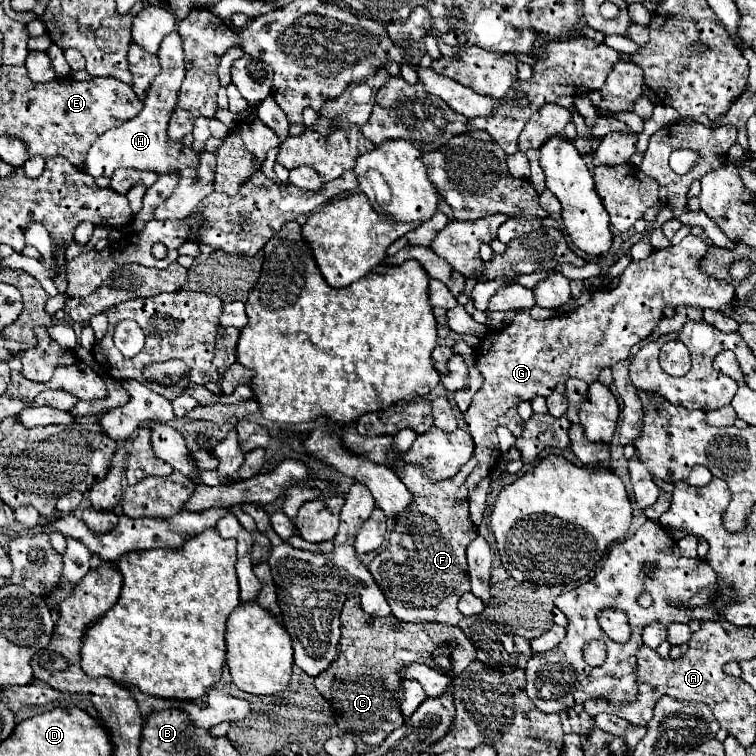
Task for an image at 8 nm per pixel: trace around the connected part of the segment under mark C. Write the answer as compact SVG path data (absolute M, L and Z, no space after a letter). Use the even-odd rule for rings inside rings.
M349 598L341 610L341 642L339 642L337 660L333 660L327 670L323 670L319 676L315 676L315 688L327 702L331 702L335 722L343 722L345 734L353 734L371 746L381 744L393 730L397 730L405 722L403 714L399 714L399 702L395 702L395 690L399 688L399 682L403 682L403 678L399 678L399 668L403 668L405 664L419 662L419 664L427 664L427 666L439 670L439 666L435 666L433 654L431 654L431 650L439 648L439 646L447 646L451 650L451 654L449 654L451 668L445 672L449 678L453 678L455 674L461 674L467 668L467 664L471 660L475 660L475 646L467 640L467 636L457 626L407 624L407 622L399 622L393 616L375 618L361 610L359 598ZM383 644L385 644L385 664L383 664L381 652L379 652Z

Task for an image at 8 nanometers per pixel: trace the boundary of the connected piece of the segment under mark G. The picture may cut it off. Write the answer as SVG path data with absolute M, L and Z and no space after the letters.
M689 234L677 246L653 250L645 260L631 262L627 266L627 270L623 272L623 276L619 278L619 284L615 288L595 290L593 296L589 298L589 302L579 306L577 310L573 310L569 314L559 314L559 316L555 316L551 320L543 320L543 322L533 320L527 310L519 310L515 320L509 326L505 326L503 330L493 330L483 338L483 344L477 348L477 368L483 374L485 382L479 388L479 392L475 394L475 398L463 418L465 430L471 434L471 438L475 442L473 456L477 458L475 470L465 480L465 486L469 492L473 492L477 488L477 484L489 476L489 470L499 462L501 452L499 452L499 442L497 442L497 434L495 434L497 418L501 414L505 414L511 406L517 406L519 402L531 400L535 396L549 396L555 390L557 382L565 382L571 376L577 376L583 382L591 384L593 380L597 380L601 368L615 366L619 360L625 360L629 356L629 350L635 344L639 344L641 340L645 340L655 330L655 326L659 324L659 318L663 318L665 306L699 306L701 310L711 308L711 310L725 310L725 312L731 310L731 302L733 302L733 294L735 294L733 284L729 284L725 280L715 280L699 270L699 260L703 258L707 248L709 246L703 238Z

